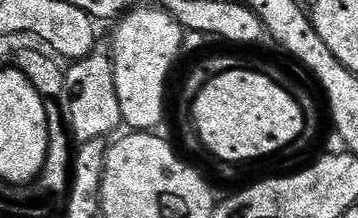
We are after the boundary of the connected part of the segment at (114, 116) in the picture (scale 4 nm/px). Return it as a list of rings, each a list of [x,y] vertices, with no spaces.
[[[95,49],[87,57],[74,59],[64,68],[63,93],[59,100],[59,110],[64,116],[68,134],[78,144],[96,139],[105,139],[118,126],[122,126],[119,109],[119,93],[115,89],[113,61],[101,49]]]

